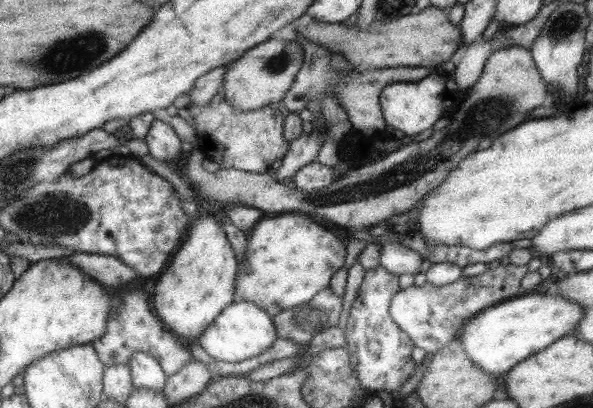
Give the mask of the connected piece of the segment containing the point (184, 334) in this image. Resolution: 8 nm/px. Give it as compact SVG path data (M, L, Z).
M213 215L198 217L192 220L187 227L183 240L178 244L177 250L170 256L169 263L159 273L153 294L153 311L160 318L161 324L188 344L211 325L211 321L224 306L234 299L235 276L238 272L238 263L222 225L213 218Z

